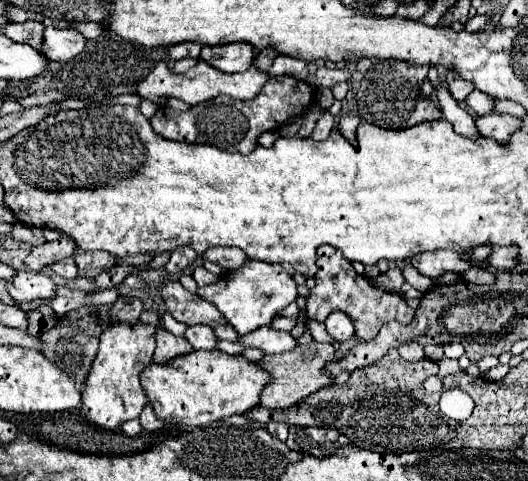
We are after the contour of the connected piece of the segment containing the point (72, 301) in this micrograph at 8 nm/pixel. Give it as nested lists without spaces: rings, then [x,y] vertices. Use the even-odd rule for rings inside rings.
[[[59,286],[57,294],[51,300],[37,300],[31,304],[19,304],[25,312],[33,310],[39,304],[49,304],[57,316],[65,316],[73,308],[83,308],[83,304],[113,304],[117,300],[117,288],[103,290],[103,292],[83,292],[83,290],[71,290],[67,286]]]

